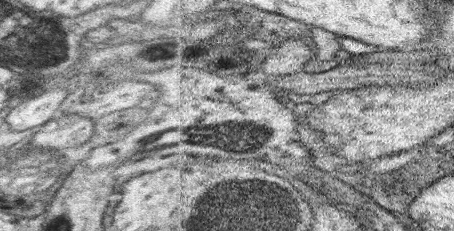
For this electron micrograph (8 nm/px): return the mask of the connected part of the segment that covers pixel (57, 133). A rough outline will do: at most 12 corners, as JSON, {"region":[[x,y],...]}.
{"region":[[57,115],[31,146],[58,151],[86,143],[93,121]]}

